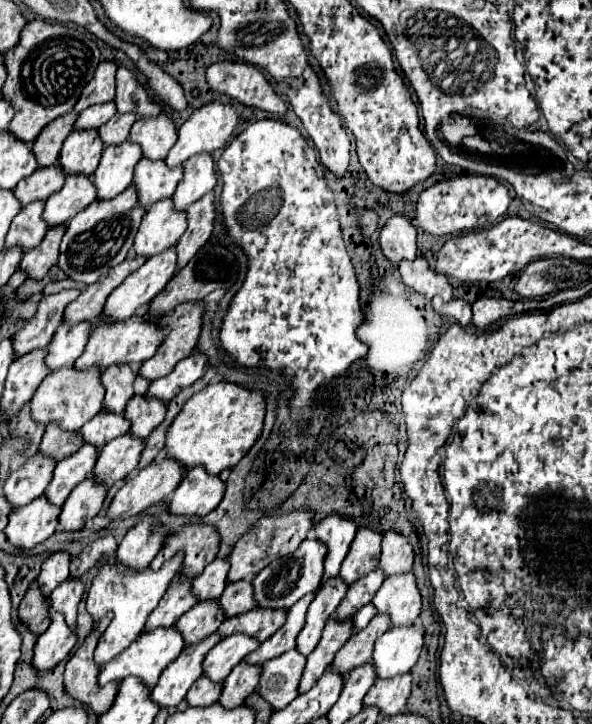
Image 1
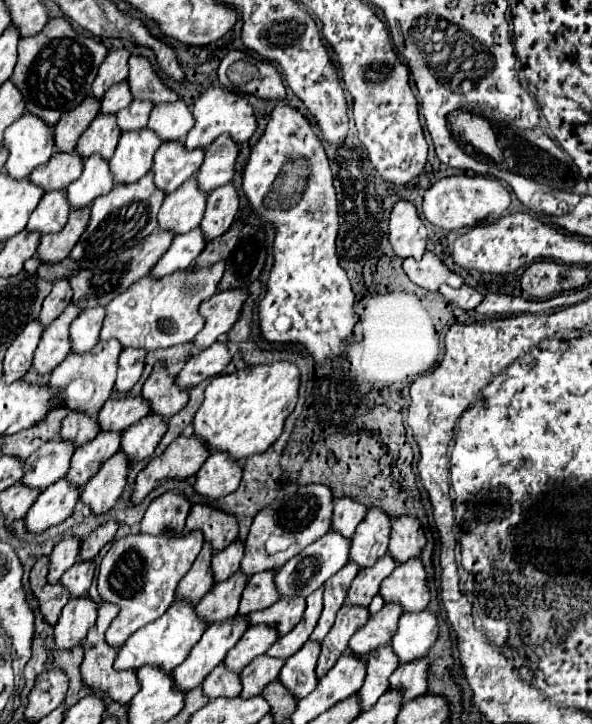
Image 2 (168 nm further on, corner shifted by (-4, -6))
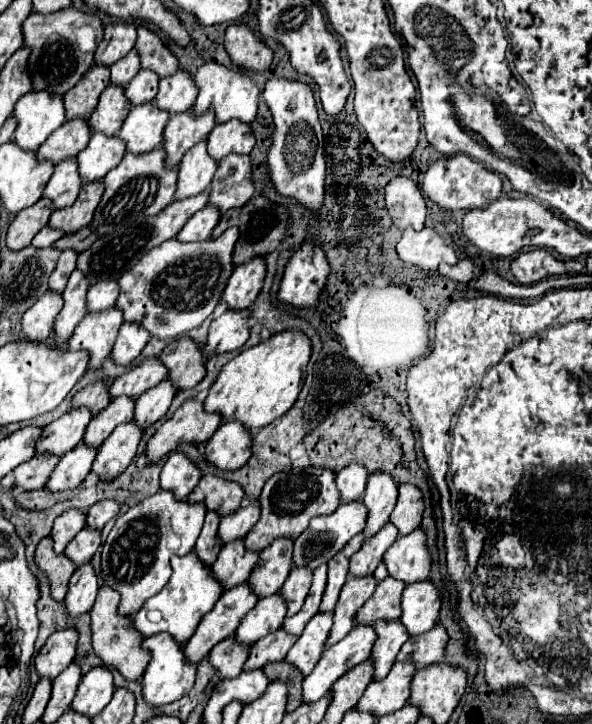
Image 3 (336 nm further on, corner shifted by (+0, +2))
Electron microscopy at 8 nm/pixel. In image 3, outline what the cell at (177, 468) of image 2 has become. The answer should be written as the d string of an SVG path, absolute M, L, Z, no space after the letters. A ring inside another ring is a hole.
M196 398L186 400L174 414L168 418L156 434L148 442L148 460L156 464L168 452L176 450L182 442L206 442L216 428L222 424L222 416L218 412L210 414L204 410L204 404Z

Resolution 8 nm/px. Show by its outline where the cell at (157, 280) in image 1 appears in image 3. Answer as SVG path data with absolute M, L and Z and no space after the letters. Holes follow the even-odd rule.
M206 206L200 212L196 212L188 224L178 232L178 240L180 242L200 242L212 236L214 226L220 220L220 210L216 206Z

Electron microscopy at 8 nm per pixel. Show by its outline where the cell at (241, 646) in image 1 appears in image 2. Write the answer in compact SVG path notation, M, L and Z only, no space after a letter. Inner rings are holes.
M250 626L242 638L238 640L238 644L226 654L224 658L224 666L230 672L242 672L242 668L254 660L256 656L264 654L274 642L276 642L276 630L266 628L266 626Z

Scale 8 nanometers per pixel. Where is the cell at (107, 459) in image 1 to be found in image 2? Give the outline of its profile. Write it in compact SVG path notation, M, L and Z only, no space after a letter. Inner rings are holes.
M156 414L144 416L144 420L136 422L132 428L122 432L120 450L128 458L128 462L140 462L150 458L166 432L166 422Z

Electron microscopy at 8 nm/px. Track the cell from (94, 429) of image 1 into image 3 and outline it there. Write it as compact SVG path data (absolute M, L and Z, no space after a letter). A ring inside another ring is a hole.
M148 356L140 360L136 366L130 366L130 370L122 376L118 376L110 384L110 396L116 398L120 394L138 398L148 388L156 386L156 382L164 380L168 374L168 368L160 362L160 356Z

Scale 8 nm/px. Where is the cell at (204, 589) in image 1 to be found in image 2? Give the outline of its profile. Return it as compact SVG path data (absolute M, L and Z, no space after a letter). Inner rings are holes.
M234 542L230 544L224 552L218 552L212 556L212 574L214 574L214 582L224 582L228 580L228 576L236 574L240 568L240 560L244 556L244 544Z

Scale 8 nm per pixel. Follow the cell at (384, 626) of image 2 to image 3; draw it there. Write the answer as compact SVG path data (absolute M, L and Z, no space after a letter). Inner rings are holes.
M386 576L378 586L376 592L370 596L368 602L358 610L356 624L372 626L376 620L396 620L400 616L400 592L404 590L404 584L400 580L394 580L392 576Z

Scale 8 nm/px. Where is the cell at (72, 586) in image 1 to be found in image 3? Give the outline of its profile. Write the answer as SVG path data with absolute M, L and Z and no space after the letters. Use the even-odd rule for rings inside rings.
M84 526L84 528L70 540L70 544L66 546L64 554L66 554L76 566L80 566L80 564L86 564L86 562L92 560L92 556L94 556L94 552L98 550L100 542L102 542L102 540L100 540L100 530L90 528L90 526Z

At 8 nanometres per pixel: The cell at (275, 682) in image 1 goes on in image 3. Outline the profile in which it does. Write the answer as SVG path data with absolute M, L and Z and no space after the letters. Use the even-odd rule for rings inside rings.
M318 612L300 634L298 642L290 648L286 662L298 666L308 676L324 652L324 642L332 628L332 612Z

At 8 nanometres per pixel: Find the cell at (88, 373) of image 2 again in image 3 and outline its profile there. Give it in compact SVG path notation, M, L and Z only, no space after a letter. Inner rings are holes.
M112 306L102 312L90 312L76 326L68 350L88 350L90 352L90 368L100 368L104 358L110 354L112 344L116 340L116 332L124 322L122 310Z

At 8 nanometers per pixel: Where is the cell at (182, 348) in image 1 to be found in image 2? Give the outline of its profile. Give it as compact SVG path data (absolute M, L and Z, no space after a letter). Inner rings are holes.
M244 290L220 292L214 294L210 300L204 300L200 304L200 316L204 318L204 328L194 336L192 344L198 350L204 350L210 344L218 342L238 320L244 300L246 300Z

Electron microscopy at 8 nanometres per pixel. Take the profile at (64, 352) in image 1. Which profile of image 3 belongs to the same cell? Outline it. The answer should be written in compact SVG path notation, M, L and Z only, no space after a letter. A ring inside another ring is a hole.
M102 280L88 290L88 312L98 312L116 304L120 286L118 280Z

